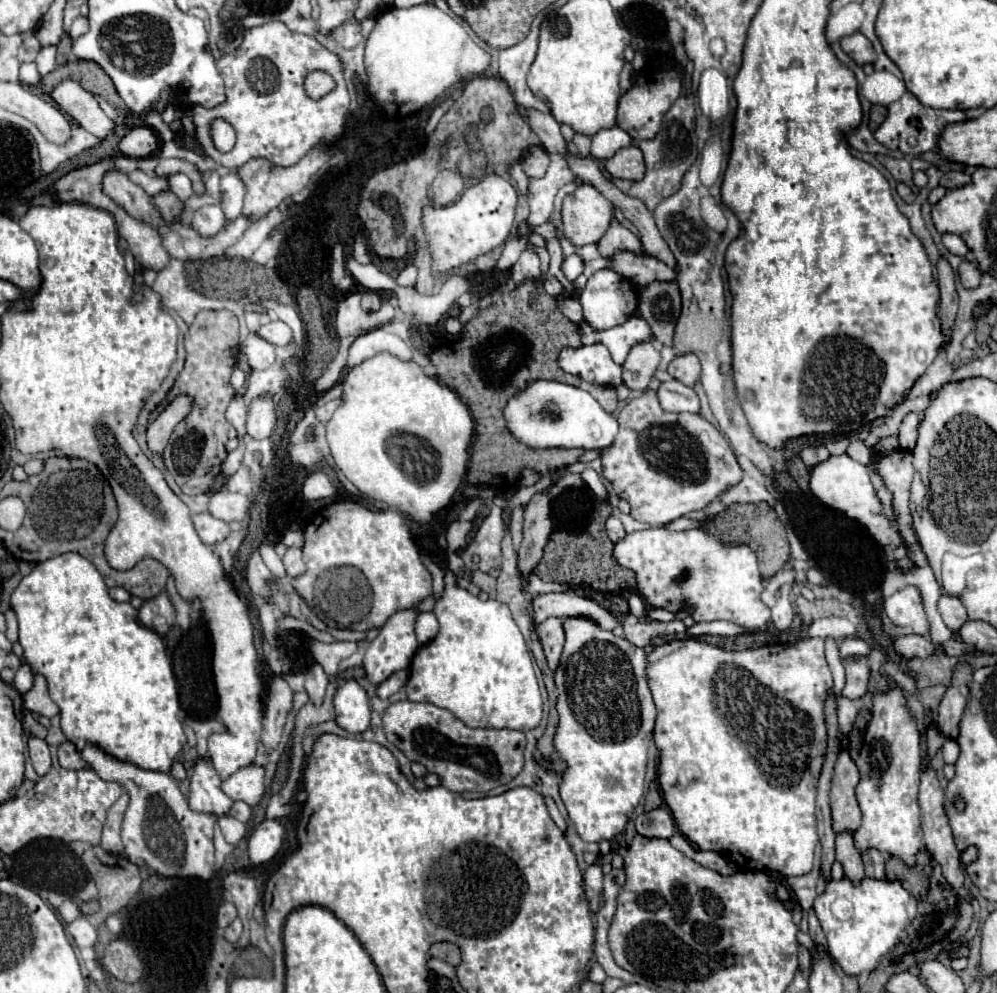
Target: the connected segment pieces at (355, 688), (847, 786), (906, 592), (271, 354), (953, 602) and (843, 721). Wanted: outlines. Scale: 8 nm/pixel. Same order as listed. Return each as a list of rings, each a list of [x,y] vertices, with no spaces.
[[[345,681],[335,691],[335,721],[349,733],[363,733],[369,727],[369,699],[357,681]]]
[[[841,751],[835,763],[835,773],[831,781],[831,815],[833,829],[857,831],[861,825],[861,809],[855,797],[855,787],[859,783],[859,769],[849,757],[849,751]]]
[[[907,585],[901,591],[893,593],[885,603],[883,603],[883,613],[901,627],[909,627],[915,635],[929,635],[929,623],[923,611],[921,595],[915,587]]]
[[[251,333],[243,341],[241,351],[247,355],[251,369],[267,369],[269,365],[275,363],[275,349],[273,349],[273,345],[269,345],[265,339],[257,337],[255,333]]]
[[[943,595],[939,599],[939,613],[943,617],[943,621],[947,623],[947,627],[951,627],[953,631],[961,629],[961,625],[967,623],[967,611],[963,607],[963,603],[955,597],[949,597],[949,595]]]
[[[839,697],[837,701],[837,715],[839,715],[839,727],[843,731],[843,735],[847,737],[849,731],[851,731],[851,725],[855,721],[855,715],[857,715],[857,707],[853,701],[849,701],[847,697]]]

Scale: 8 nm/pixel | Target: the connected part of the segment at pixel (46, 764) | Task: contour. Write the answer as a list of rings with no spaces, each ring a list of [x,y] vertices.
[[[29,739],[29,757],[33,761],[33,767],[37,771],[37,775],[45,775],[51,769],[51,753],[49,753],[49,745],[43,739]]]

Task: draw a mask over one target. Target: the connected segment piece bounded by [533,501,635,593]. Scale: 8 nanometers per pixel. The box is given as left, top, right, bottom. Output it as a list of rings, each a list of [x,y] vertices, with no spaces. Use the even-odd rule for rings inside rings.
[[[603,501],[595,503],[595,511],[589,527],[581,535],[555,531],[543,551],[543,559],[537,563],[533,573],[543,581],[567,583],[567,585],[589,585],[601,593],[625,593],[631,585],[635,587],[633,571],[621,567],[613,557],[613,541],[605,533],[605,519],[611,515],[611,507]]]

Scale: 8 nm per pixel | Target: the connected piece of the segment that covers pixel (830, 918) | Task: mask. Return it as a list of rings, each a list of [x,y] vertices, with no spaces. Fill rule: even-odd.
[[[843,877],[841,881],[831,879],[827,883],[825,893],[815,899],[813,907],[827,937],[829,953],[833,953],[833,959],[843,967],[845,973],[871,973],[877,963],[893,949],[909,921],[909,901],[911,893],[899,879],[891,881],[865,877],[859,885],[855,885]]]

